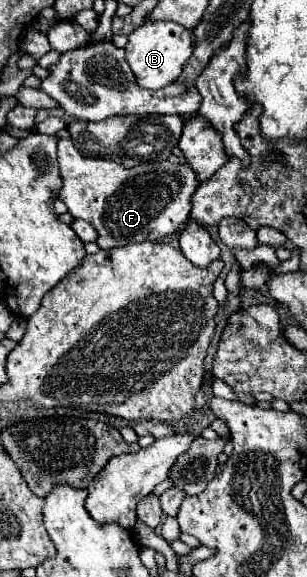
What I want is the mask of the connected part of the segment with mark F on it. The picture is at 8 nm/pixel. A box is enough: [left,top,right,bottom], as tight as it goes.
[58,140,200,250]

